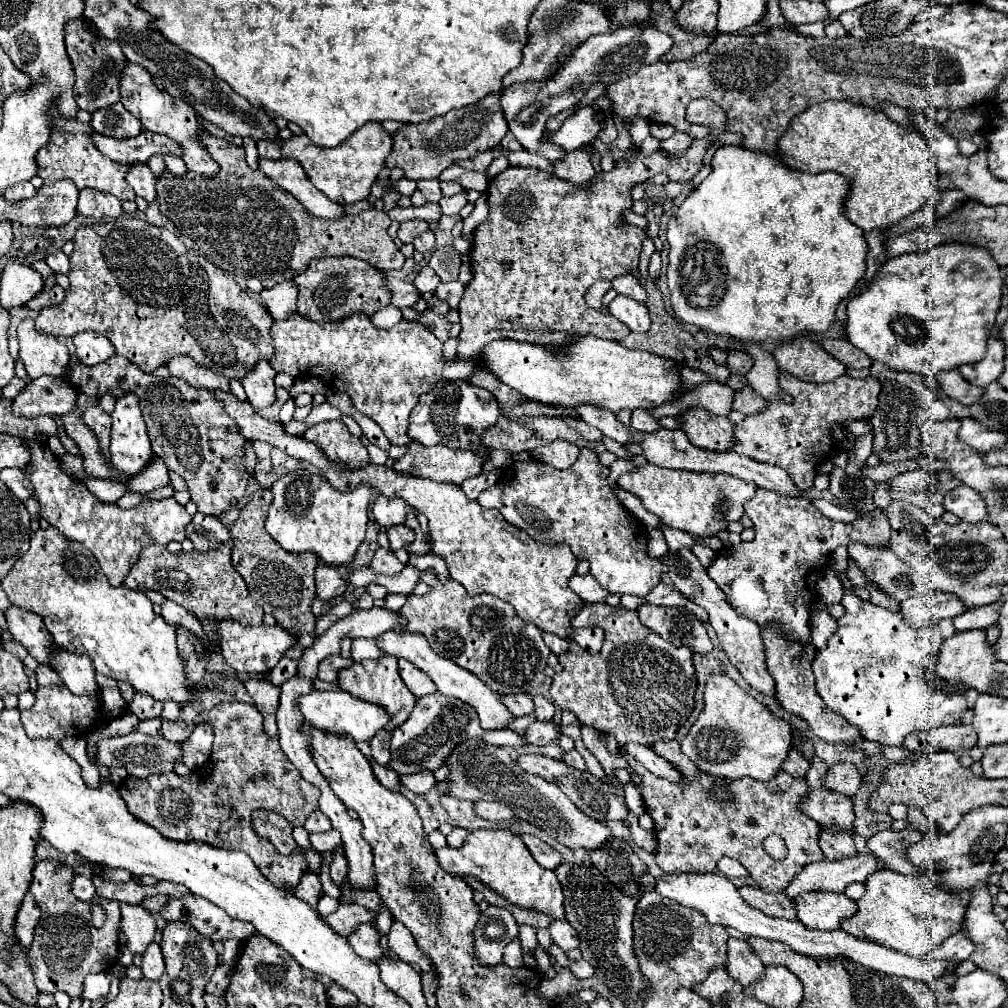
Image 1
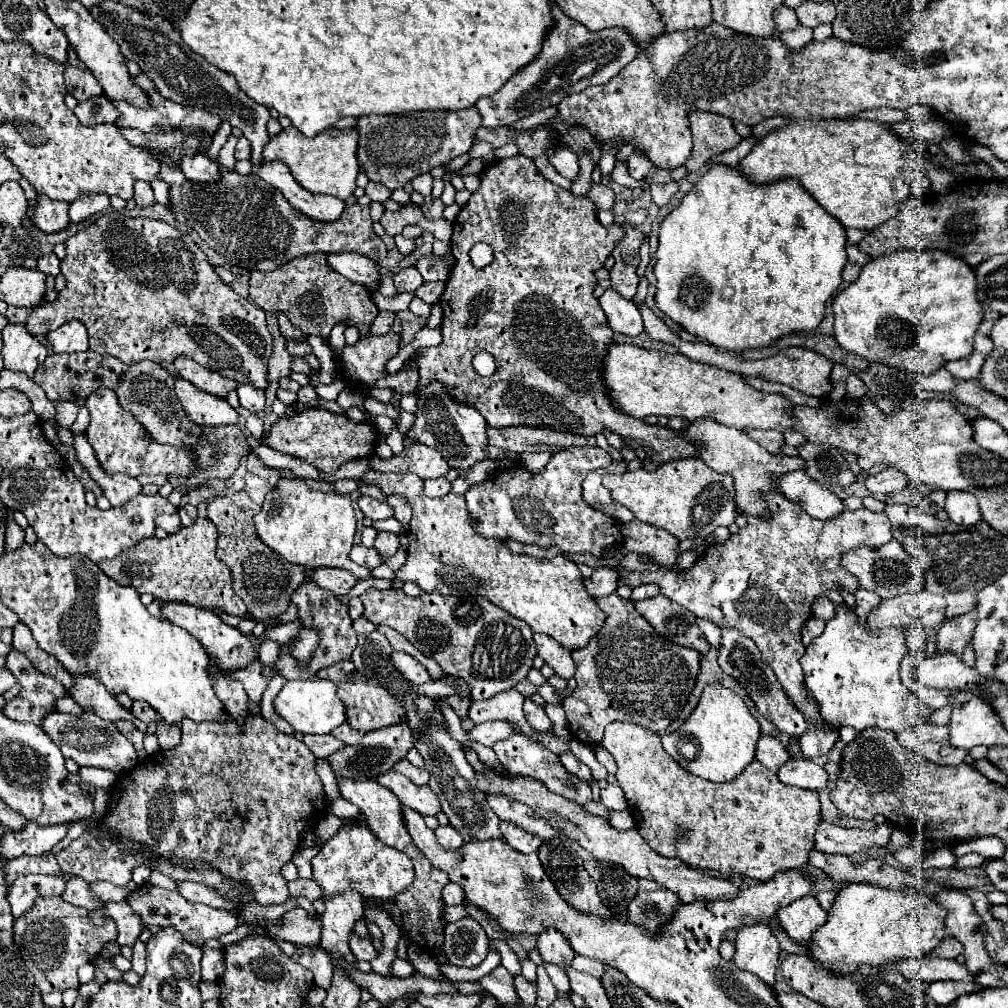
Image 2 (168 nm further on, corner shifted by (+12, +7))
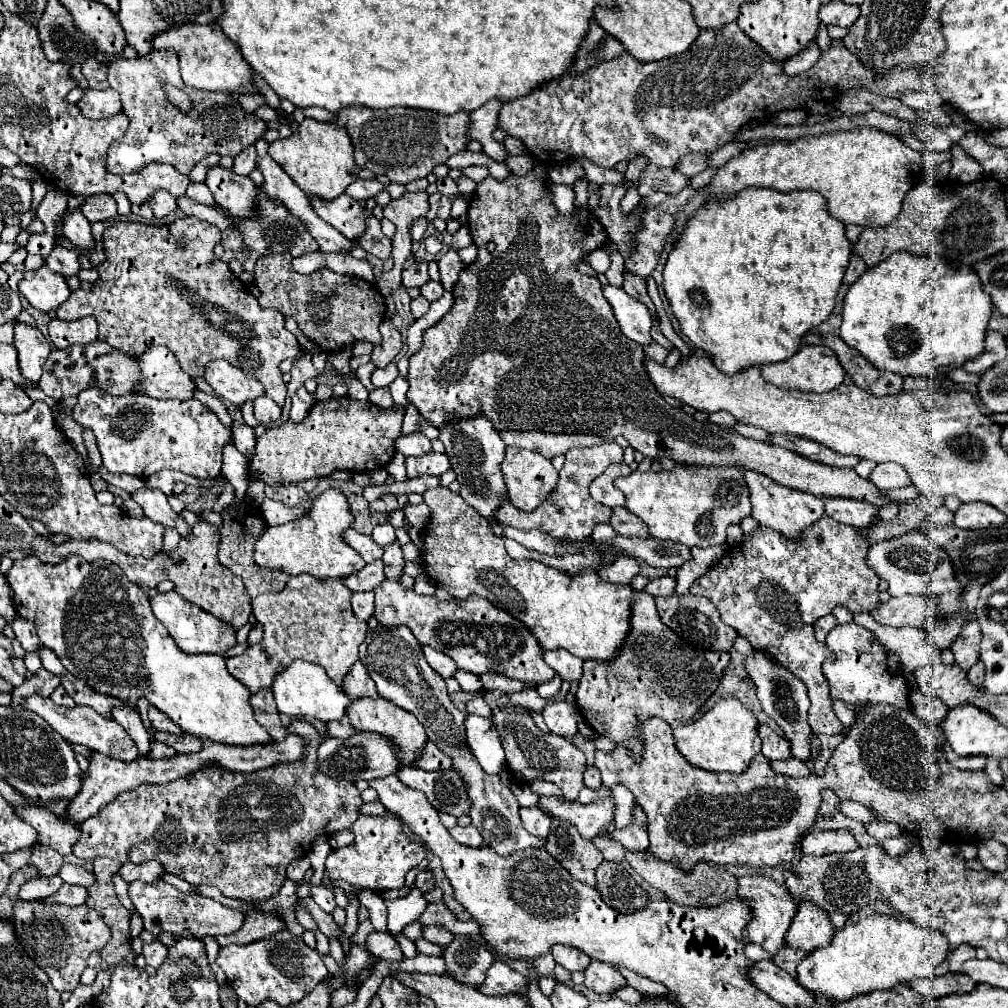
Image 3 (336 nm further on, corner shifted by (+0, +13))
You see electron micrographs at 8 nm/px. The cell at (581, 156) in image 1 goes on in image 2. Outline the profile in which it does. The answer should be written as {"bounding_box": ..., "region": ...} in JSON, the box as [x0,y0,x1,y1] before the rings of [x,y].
{"bounding_box":[587,185,615,209],"region":[[[593,185],[591,193],[587,193],[587,197],[597,205],[597,209],[611,209],[613,199],[615,199],[613,191],[603,185]]]}

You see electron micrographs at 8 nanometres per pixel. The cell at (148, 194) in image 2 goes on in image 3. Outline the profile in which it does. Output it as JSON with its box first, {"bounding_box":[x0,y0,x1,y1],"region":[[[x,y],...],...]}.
{"bounding_box":[147,191,177,219],"region":[[[155,191],[155,195],[151,199],[147,199],[147,205],[151,207],[151,211],[157,219],[163,219],[165,215],[173,213],[175,207],[177,207],[175,197],[167,195],[167,191]]]}

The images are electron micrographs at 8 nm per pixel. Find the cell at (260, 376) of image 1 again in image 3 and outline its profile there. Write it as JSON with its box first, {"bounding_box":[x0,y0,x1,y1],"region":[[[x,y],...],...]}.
{"bounding_box":[253,395,281,425],"region":[[[261,395],[259,399],[253,399],[255,405],[255,419],[263,425],[275,425],[281,419],[281,409],[273,399],[267,399],[267,395]]]}

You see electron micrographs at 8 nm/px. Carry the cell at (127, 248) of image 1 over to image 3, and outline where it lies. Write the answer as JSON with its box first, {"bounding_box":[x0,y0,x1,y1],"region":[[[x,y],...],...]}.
{"bounding_box":[55,217,301,407],"region":[[[181,217],[169,225],[147,225],[133,221],[117,221],[103,231],[105,261],[95,265],[99,273],[91,291],[77,289],[55,311],[57,319],[73,321],[85,315],[93,315],[99,323],[99,341],[109,343],[127,355],[143,355],[151,345],[169,347],[181,363],[183,371],[193,379],[203,375],[203,369],[213,359],[227,359],[243,373],[259,379],[265,393],[283,407],[285,383],[281,379],[279,363],[293,359],[301,353],[301,345],[295,335],[285,329],[285,319],[275,309],[259,307],[257,297],[245,287],[241,279],[231,273],[229,265],[213,255],[213,247],[221,243],[221,231],[197,217]]]}

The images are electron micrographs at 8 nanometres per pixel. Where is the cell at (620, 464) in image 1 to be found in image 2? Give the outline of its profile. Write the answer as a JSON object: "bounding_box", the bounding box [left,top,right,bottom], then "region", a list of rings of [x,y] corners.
{"bounding_box":[583,461,635,521],"region":[[[627,461],[611,463],[607,469],[591,471],[589,477],[583,481],[583,501],[589,507],[593,507],[593,509],[617,519],[617,521],[633,521],[635,517],[633,517],[633,513],[627,507],[623,507],[623,505],[619,505],[617,501],[611,499],[611,493],[607,493],[607,489],[601,483],[601,479],[607,473],[625,473],[625,465],[627,465]]]}

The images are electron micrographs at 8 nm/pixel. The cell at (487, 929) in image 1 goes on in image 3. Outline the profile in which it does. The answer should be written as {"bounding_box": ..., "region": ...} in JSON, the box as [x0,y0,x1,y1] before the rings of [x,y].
{"bounding_box":[443,935,493,985],"region":[[[457,935],[443,955],[447,971],[457,977],[457,981],[467,985],[479,985],[485,979],[485,971],[493,965],[493,953],[481,943],[467,935]]]}

